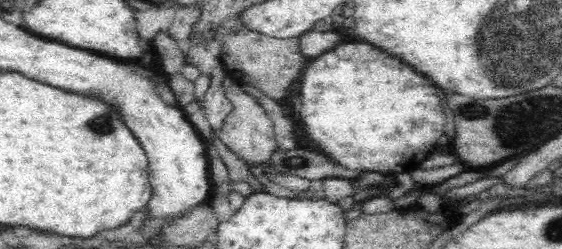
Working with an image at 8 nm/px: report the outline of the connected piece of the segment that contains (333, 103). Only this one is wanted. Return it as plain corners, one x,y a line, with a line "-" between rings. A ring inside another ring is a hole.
341,42
313,61
301,79
300,118
305,132
315,140
317,149
333,156
339,164
349,169
375,171
381,174
403,173
419,167
421,162
435,152
435,141
443,135
445,115
439,109
439,97
431,81
409,65
391,59
385,51
369,42

